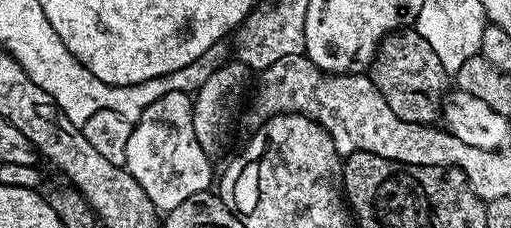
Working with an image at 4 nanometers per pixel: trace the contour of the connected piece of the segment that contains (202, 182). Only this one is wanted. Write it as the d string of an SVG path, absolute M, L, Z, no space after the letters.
M165 92L161 100L153 100L132 125L129 145L125 147L127 171L145 188L145 196L153 200L156 210L166 212L185 204L189 196L208 189L212 159L197 144L193 132L193 98L185 92Z

